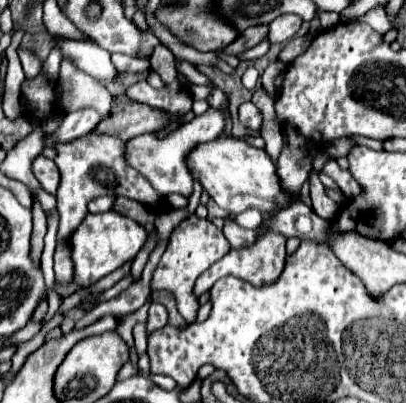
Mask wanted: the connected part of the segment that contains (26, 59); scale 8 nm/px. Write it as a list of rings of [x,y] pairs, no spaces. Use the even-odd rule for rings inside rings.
[[[19,47],[17,49],[25,77],[27,79],[35,78],[41,71],[41,62],[31,50]]]

